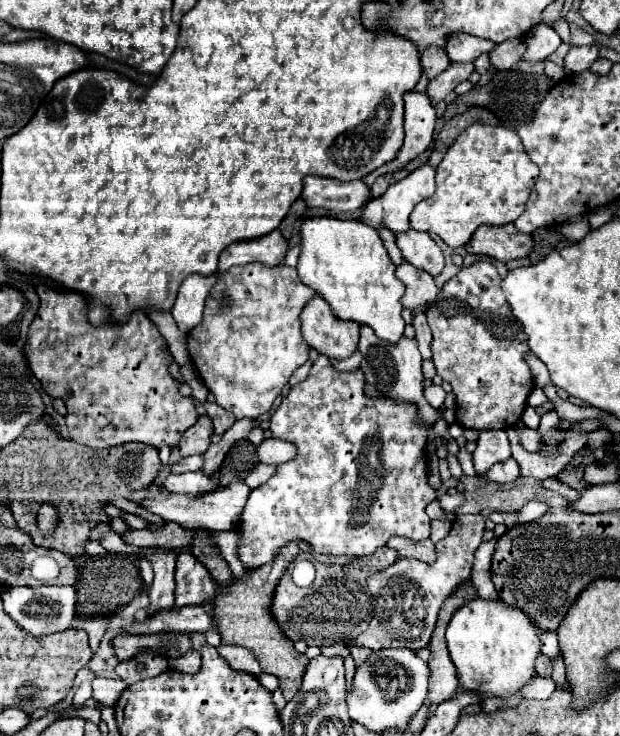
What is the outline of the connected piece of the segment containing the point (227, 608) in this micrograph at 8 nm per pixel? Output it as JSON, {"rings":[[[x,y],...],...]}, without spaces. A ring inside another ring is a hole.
{"rings":[[[291,542],[287,548],[283,548],[279,552],[277,560],[267,564],[267,568],[257,568],[255,572],[245,572],[243,580],[235,580],[235,584],[231,584],[227,588],[219,588],[219,594],[215,596],[215,604],[211,608],[211,614],[213,614],[219,634],[221,634],[221,642],[249,648],[255,654],[255,658],[259,660],[263,672],[275,674],[279,680],[283,680],[283,684],[279,688],[287,700],[291,700],[299,692],[301,680],[305,674],[305,664],[309,660],[303,658],[293,648],[293,642],[287,640],[287,636],[275,622],[275,618],[271,614],[271,598],[273,598],[273,592],[275,592],[281,576],[285,574],[287,566],[297,558],[297,554],[299,554],[299,546],[297,546],[297,542]]]}

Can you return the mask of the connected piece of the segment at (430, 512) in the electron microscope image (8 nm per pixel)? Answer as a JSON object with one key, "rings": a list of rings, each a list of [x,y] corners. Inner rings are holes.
{"rings":[[[433,500],[433,502],[427,506],[427,516],[433,518],[433,520],[439,520],[439,518],[443,518],[443,520],[447,520],[447,522],[453,522],[453,520],[455,520],[455,514],[445,512],[437,500]]]}

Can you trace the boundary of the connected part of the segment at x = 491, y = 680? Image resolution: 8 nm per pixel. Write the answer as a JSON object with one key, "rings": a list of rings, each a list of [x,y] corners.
{"rings":[[[475,598],[459,608],[447,626],[447,646],[461,688],[479,694],[483,700],[491,696],[509,698],[537,676],[535,660],[541,652],[541,642],[535,626],[527,620],[525,612],[519,612],[519,608],[511,608],[501,600],[487,602]]]}

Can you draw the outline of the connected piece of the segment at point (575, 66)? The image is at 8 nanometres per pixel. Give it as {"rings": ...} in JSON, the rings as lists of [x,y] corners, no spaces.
{"rings":[[[591,44],[591,46],[583,46],[583,48],[571,48],[569,54],[565,56],[565,70],[567,74],[581,74],[585,70],[589,70],[589,66],[597,60],[597,52],[599,46]]]}

